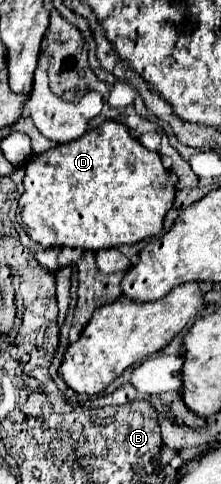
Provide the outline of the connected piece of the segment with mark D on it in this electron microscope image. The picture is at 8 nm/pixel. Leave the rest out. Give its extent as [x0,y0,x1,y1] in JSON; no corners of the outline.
[17,119,175,251]

